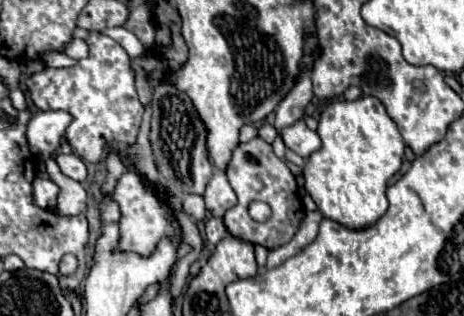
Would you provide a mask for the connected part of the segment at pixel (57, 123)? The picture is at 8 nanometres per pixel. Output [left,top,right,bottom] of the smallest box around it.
[26,110,70,160]

